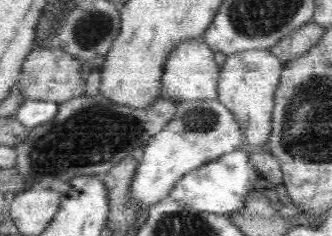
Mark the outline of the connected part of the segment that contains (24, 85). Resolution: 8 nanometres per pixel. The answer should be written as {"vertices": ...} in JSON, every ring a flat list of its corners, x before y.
{"vertices":[[60,48,31,50,21,65,21,73,16,85,25,100,51,100,58,104,77,96,83,96,83,87,86,86,85,79,81,77,81,63]]}

